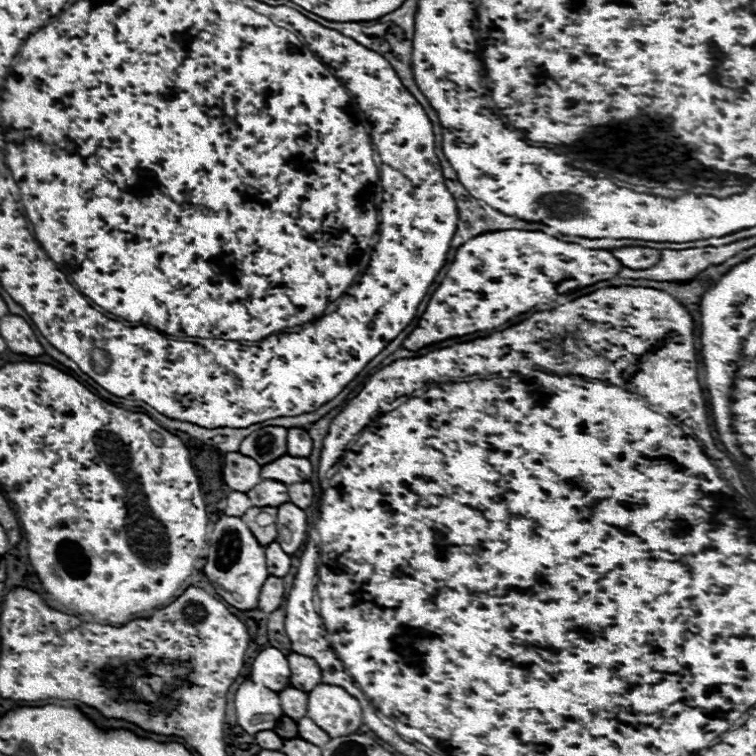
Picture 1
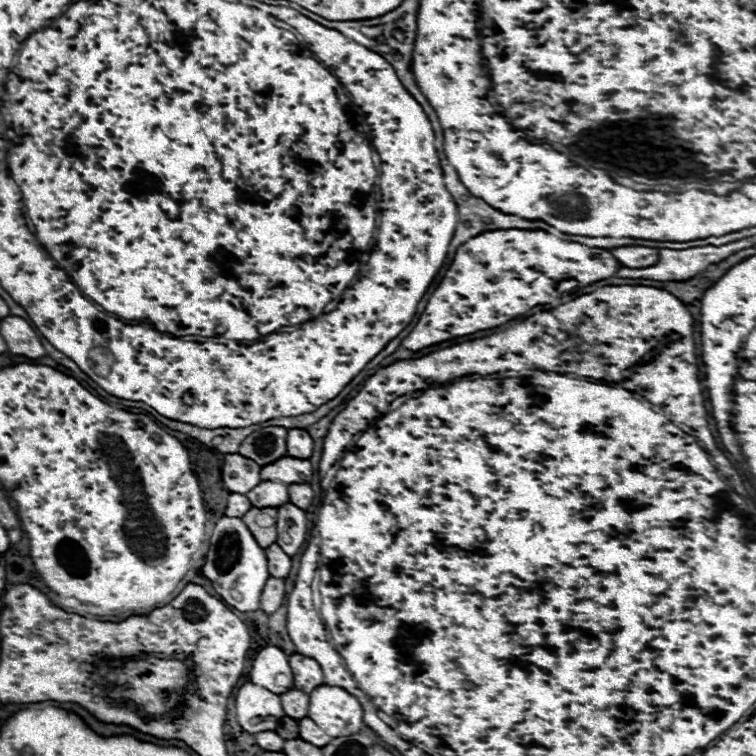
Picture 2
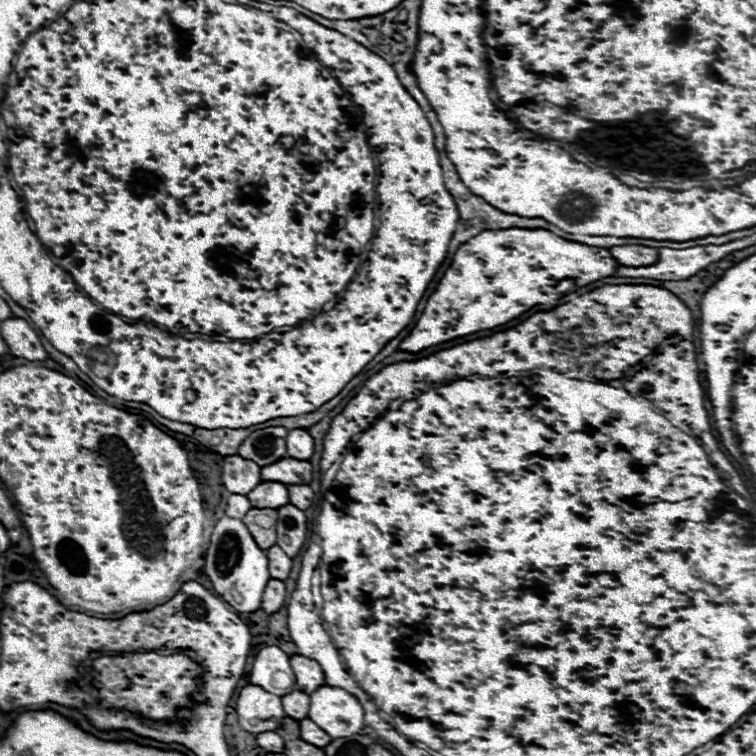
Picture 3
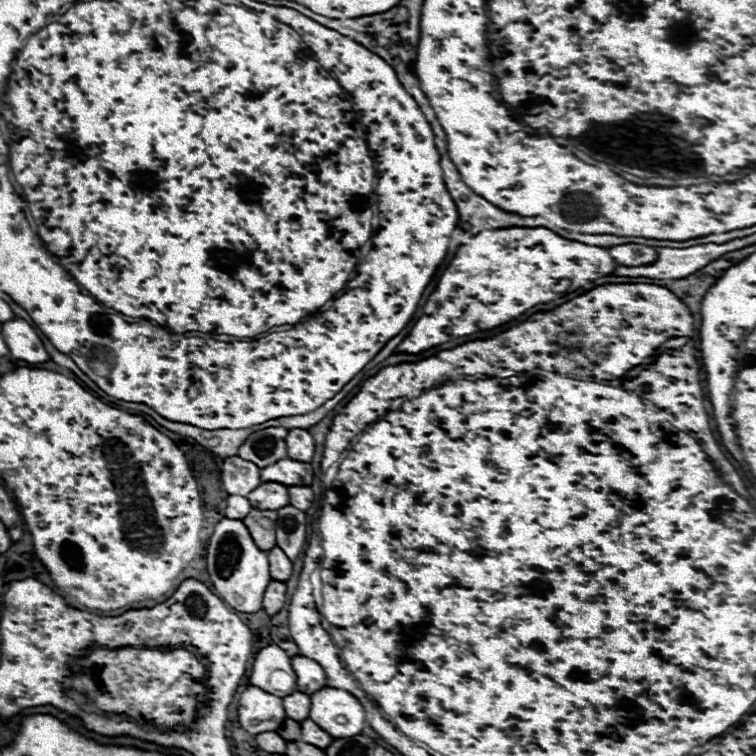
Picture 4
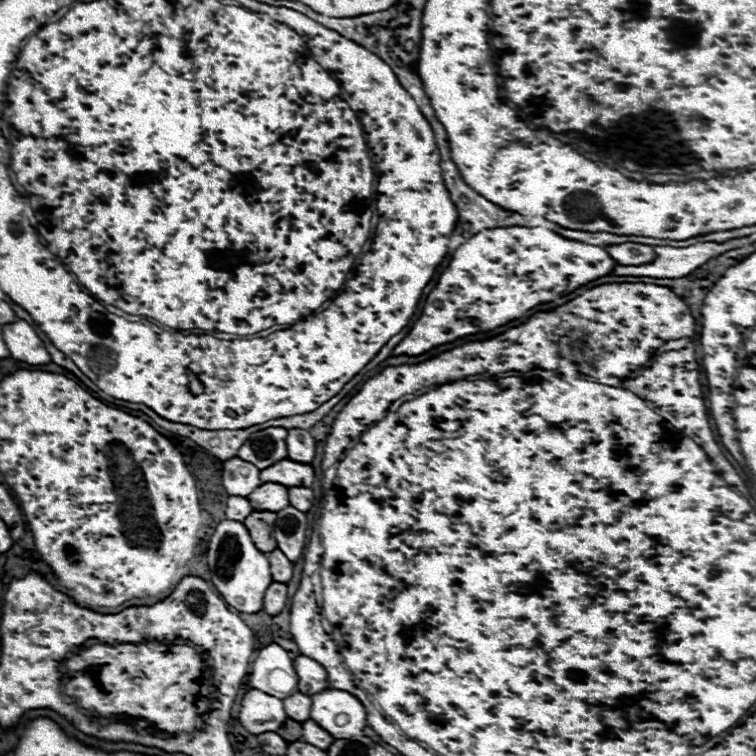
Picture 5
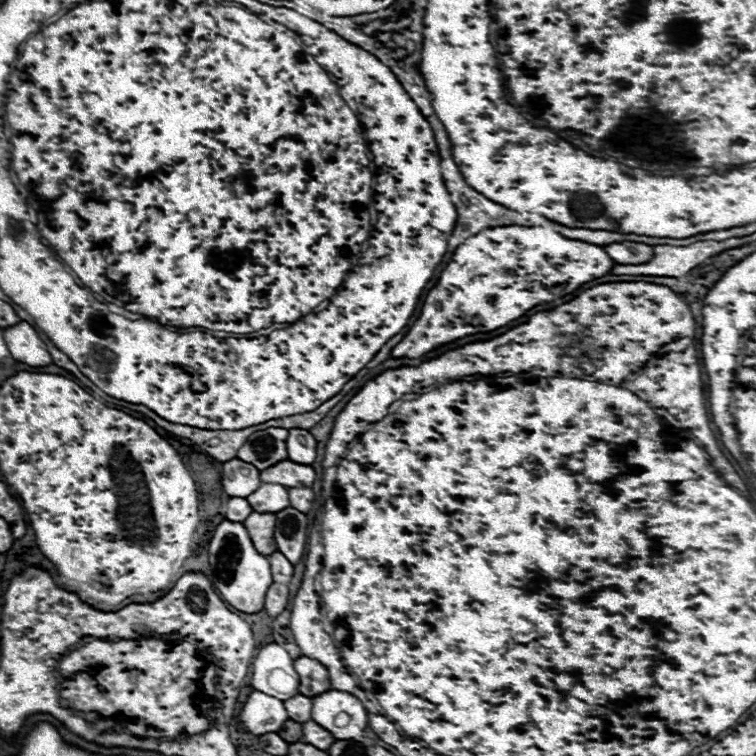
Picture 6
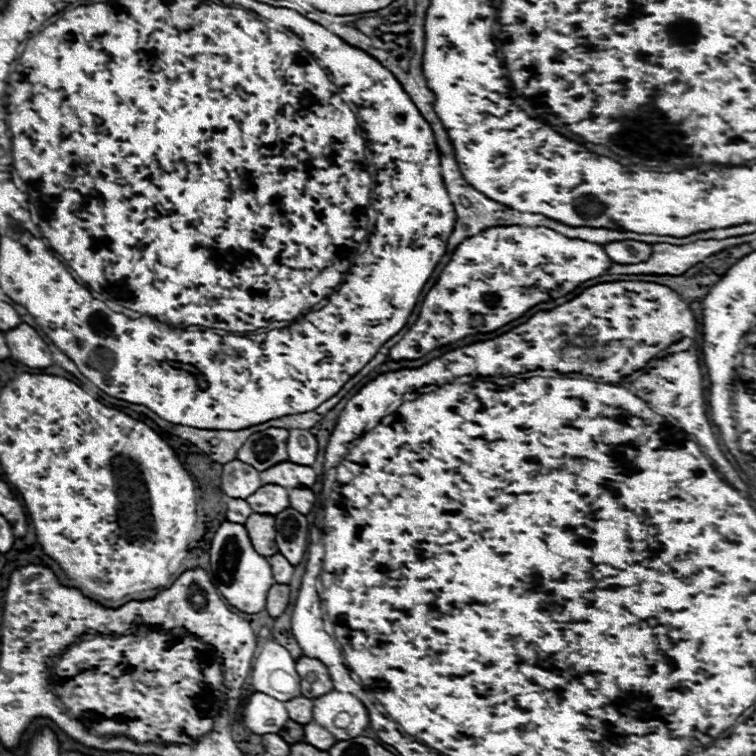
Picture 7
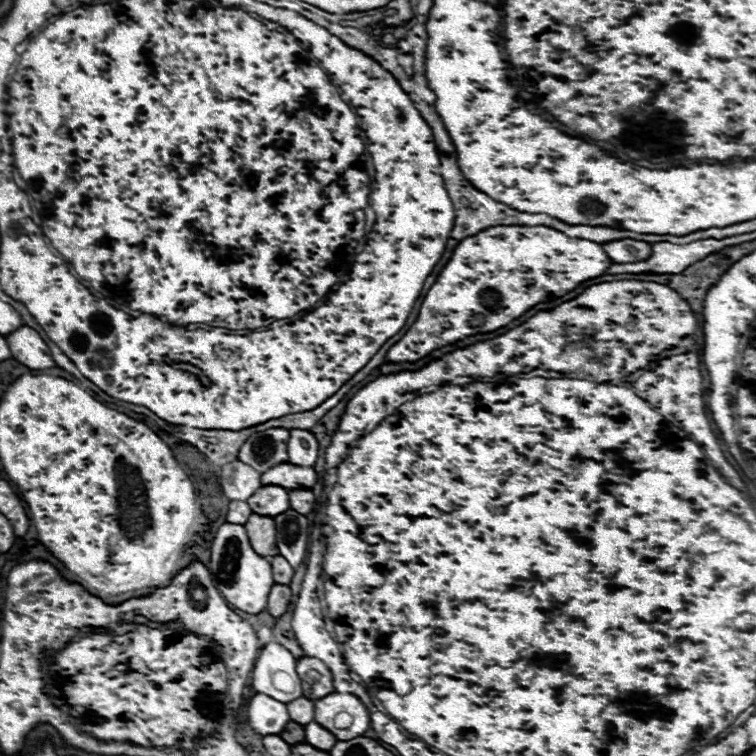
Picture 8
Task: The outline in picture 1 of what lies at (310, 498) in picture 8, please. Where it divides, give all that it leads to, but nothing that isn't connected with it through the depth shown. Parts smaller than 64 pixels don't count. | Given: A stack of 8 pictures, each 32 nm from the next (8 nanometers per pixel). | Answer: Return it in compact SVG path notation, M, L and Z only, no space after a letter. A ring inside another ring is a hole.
M294 482L288 484L288 494L290 494L290 502L294 502L296 506L302 506L302 510L306 510L312 502L312 486L310 482Z

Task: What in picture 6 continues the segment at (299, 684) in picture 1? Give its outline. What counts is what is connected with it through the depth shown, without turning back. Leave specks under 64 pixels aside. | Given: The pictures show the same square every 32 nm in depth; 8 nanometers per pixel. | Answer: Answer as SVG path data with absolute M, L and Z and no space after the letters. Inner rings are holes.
M300 656L294 660L294 668L300 676L300 694L302 696L312 698L312 696L318 696L318 694L324 694L330 690L328 670L320 662Z

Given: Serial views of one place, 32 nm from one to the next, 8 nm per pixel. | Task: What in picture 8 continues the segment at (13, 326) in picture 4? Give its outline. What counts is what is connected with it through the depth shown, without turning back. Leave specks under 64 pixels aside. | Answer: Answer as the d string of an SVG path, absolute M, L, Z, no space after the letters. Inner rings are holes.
M22 326L16 332L12 332L6 338L6 342L8 342L10 350L12 350L12 356L20 364L28 366L30 370L46 370L46 368L56 366L54 360L52 360L52 356L50 356L48 344L30 326Z

